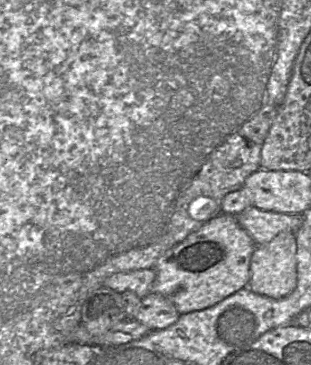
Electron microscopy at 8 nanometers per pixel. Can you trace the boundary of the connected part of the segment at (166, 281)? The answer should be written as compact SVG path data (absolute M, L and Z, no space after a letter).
M220 213L157 260L152 293L167 297L180 314L210 307L248 287L250 261L257 244L240 226L236 215Z

